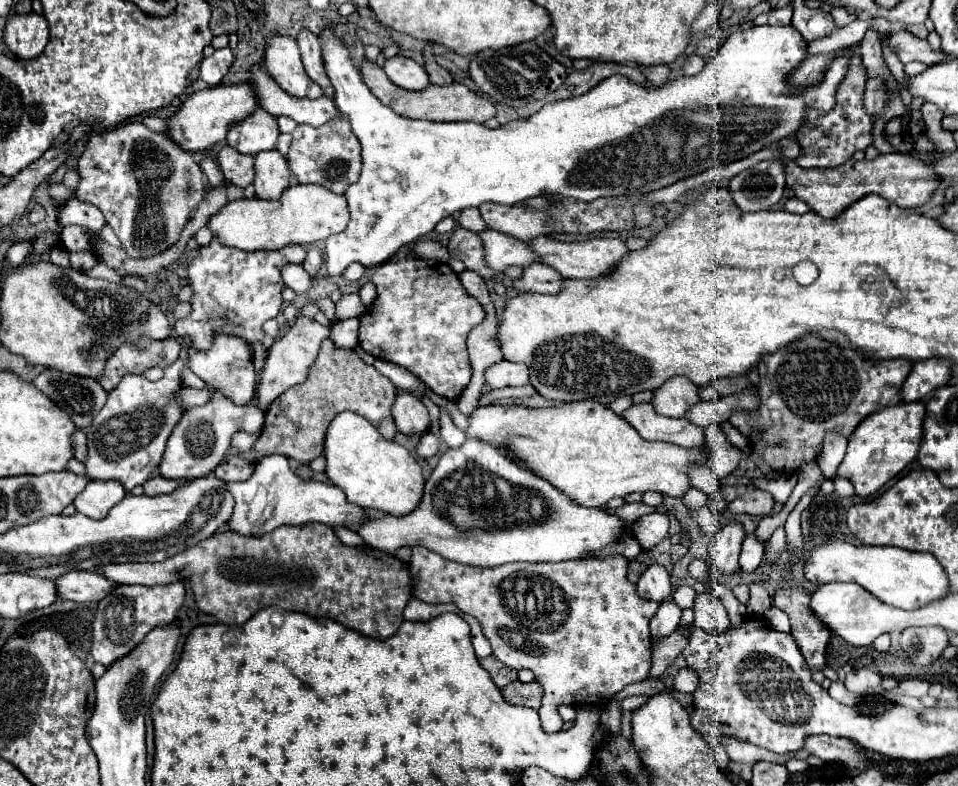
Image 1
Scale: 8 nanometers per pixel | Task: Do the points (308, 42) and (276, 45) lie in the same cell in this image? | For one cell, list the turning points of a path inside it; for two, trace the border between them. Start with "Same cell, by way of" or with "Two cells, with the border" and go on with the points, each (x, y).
Two cells, with the border (296, 38), (304, 69), (311, 77), (311, 80), (321, 86), (324, 95)

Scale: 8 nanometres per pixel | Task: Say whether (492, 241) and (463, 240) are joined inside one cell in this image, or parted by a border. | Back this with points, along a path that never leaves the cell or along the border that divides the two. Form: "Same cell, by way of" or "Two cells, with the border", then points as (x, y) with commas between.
Two cells, with the border (478, 234), (483, 245), (483, 260), (485, 261), (485, 265), (487, 265), (491, 270), (494, 270), (498, 275)

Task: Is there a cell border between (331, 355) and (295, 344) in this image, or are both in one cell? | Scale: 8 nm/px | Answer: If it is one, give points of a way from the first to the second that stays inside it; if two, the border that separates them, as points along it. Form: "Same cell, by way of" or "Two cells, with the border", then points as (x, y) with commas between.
Two cells, with the border (265, 412), (281, 394), (306, 380), (308, 371), (317, 358), (323, 340), (330, 338)

